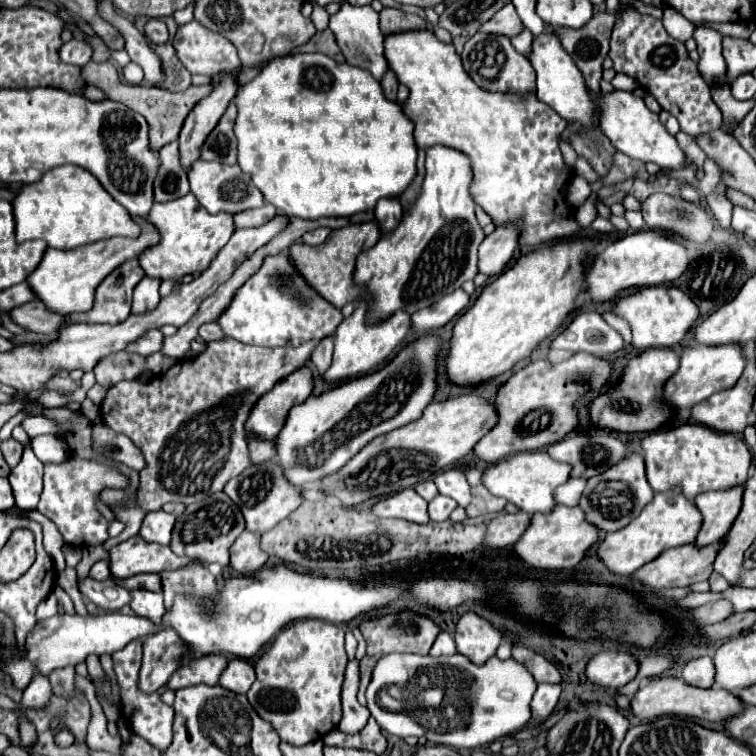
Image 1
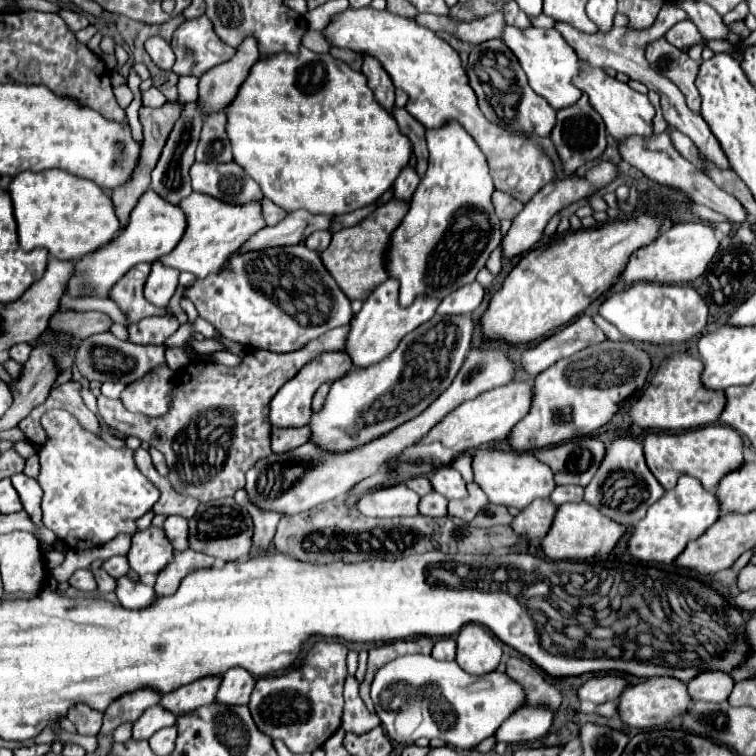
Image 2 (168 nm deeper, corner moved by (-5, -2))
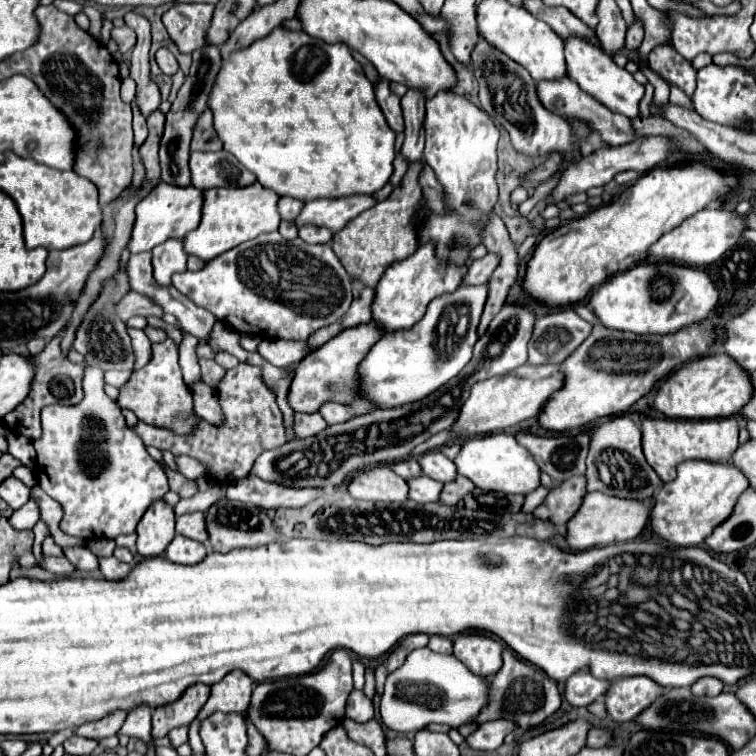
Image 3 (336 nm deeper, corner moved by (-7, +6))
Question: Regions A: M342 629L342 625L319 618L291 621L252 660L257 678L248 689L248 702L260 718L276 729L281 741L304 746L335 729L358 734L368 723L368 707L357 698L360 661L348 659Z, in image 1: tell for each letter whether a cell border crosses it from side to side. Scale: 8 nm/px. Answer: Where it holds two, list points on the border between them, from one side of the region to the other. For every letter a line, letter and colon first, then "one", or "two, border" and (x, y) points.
A: two, border (349, 660), (345, 665), (344, 678), (340, 690), (342, 710), (337, 728)

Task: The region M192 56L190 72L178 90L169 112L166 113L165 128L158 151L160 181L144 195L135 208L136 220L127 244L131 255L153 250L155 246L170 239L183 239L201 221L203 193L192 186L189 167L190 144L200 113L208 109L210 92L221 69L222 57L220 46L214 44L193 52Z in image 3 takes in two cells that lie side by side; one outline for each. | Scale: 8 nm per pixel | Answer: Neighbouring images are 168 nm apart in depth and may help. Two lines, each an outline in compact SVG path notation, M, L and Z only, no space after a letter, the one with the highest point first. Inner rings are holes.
M214 44L211 47L193 52L192 56L193 63L191 64L190 72L180 90L178 90L177 97L175 97L175 101L171 104L169 112L166 113L165 128L158 151L160 181L180 187L192 186L189 167L192 133L195 132L196 121L199 120L200 113L208 109L210 92L213 85L215 85L216 75L218 75L222 63L220 46L215 46Z
M159 181L136 205L136 220L127 244L130 254L153 250L170 239L183 239L201 221L203 193L195 186L180 187Z

